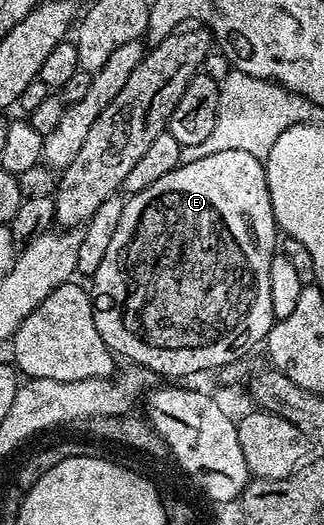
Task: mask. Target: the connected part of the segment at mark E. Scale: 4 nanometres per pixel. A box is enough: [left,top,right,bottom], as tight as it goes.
[93,150,277,380]

